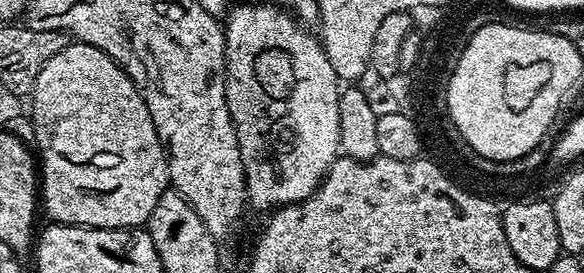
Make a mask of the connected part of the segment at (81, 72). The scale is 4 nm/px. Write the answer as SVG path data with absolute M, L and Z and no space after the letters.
M77 41L67 42L60 53L51 55L50 59L40 69L34 82L34 89L28 96L30 115L34 118L34 139L38 142L37 154L40 156L40 203L46 206L47 220L54 223L68 223L71 227L120 227L123 229L138 229L150 220L152 209L156 209L156 201L166 190L170 181L170 165L166 148L156 133L156 125L152 125L152 113L148 113L148 105L142 92L130 80L128 73L108 53L96 49L87 43Z

